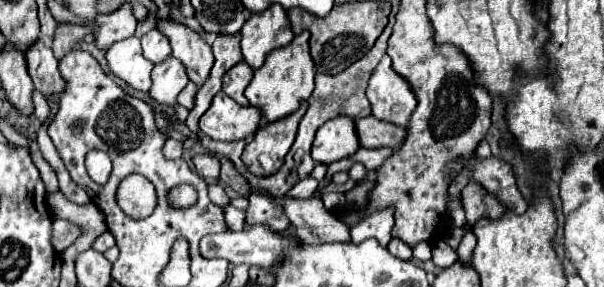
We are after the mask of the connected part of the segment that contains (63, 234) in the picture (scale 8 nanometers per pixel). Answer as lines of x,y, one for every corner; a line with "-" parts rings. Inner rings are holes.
53,219
52,225
52,243
58,253
62,253
66,247
70,247
70,243
74,243
78,235
82,235
82,231
78,231
78,227
74,227
74,223
68,219

